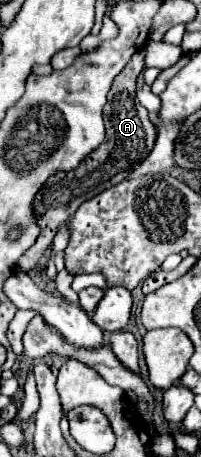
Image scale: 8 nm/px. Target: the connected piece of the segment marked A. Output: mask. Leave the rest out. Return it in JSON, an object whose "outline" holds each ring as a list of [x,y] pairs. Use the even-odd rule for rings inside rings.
{"outline":[[[136,52],[130,58],[130,62],[124,66],[124,70],[118,74],[116,82],[108,92],[108,102],[104,104],[104,126],[106,126],[108,148],[96,148],[72,172],[58,172],[50,176],[44,188],[40,188],[40,192],[36,194],[34,216],[36,216],[36,224],[40,226],[40,234],[34,246],[20,258],[18,268],[22,272],[28,272],[30,268],[36,266],[38,258],[52,244],[52,238],[56,236],[58,228],[64,222],[68,222],[68,218],[76,212],[76,208],[84,200],[90,200],[92,196],[98,196],[106,188],[118,184],[122,180],[122,174],[136,168],[136,164],[140,164],[140,160],[144,160],[152,150],[156,140],[156,128],[148,118],[148,110],[142,108],[140,102],[136,100],[136,78],[142,70],[144,70],[144,52]]]}

